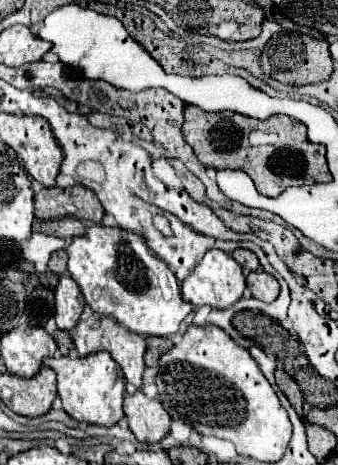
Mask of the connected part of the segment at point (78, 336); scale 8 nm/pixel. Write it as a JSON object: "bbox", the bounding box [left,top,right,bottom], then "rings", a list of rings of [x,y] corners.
{"bbox":[70,315,146,389],"rings":[[[92,315],[90,319],[80,319],[78,325],[70,331],[72,333],[72,339],[74,339],[74,345],[76,345],[76,351],[80,353],[80,357],[86,357],[86,355],[92,355],[96,351],[108,351],[112,355],[112,359],[122,367],[124,371],[124,377],[128,383],[136,385],[138,389],[142,387],[142,373],[144,373],[144,353],[146,353],[146,339],[144,337],[138,337],[136,333],[130,333],[126,327],[118,325],[114,319],[106,319],[102,315]]]}

